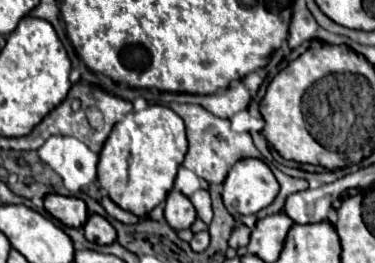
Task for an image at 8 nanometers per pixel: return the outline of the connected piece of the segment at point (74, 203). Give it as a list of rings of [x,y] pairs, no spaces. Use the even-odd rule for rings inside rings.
[[[56,193],[46,195],[44,209],[68,227],[82,227],[88,219],[86,203],[78,197],[64,197],[64,195],[56,195]]]

